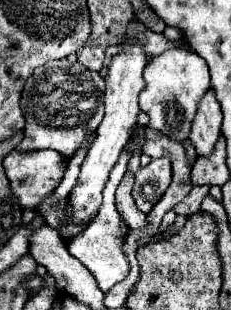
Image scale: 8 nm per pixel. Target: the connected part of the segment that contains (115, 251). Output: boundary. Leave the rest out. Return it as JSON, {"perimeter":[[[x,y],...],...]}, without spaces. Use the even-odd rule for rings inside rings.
{"perimeter":[[[125,146],[121,150],[121,158],[117,160],[117,164],[113,166],[111,174],[109,174],[109,180],[105,184],[105,190],[103,190],[103,202],[101,202],[101,208],[97,212],[97,216],[93,218],[93,222],[85,228],[85,234],[73,238],[69,242],[69,252],[73,258],[77,258],[91,274],[93,278],[97,280],[99,288],[103,292],[107,292],[109,288],[113,288],[117,282],[121,282],[123,278],[127,278],[129,274],[129,260],[125,258],[123,254],[123,246],[127,242],[127,236],[129,236],[129,228],[127,224],[121,220],[117,208],[115,208],[115,190],[123,178],[123,174],[127,172],[127,164],[129,164],[129,148]]]}

